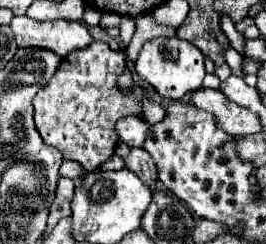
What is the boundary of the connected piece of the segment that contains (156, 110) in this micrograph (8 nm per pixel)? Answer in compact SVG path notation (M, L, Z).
M143 99L143 109L141 109L141 117L145 123L149 125L155 125L159 123L159 119L165 117L165 109L157 103L153 103L151 99Z

